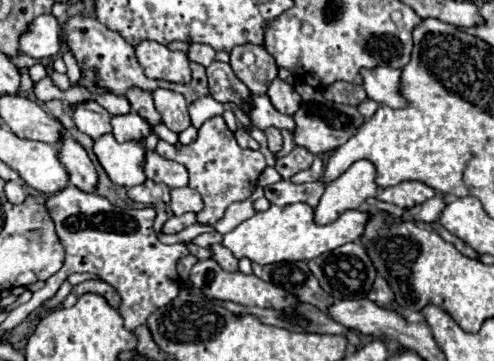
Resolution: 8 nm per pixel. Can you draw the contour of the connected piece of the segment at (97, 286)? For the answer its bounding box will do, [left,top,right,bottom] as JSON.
[73,280,121,308]

